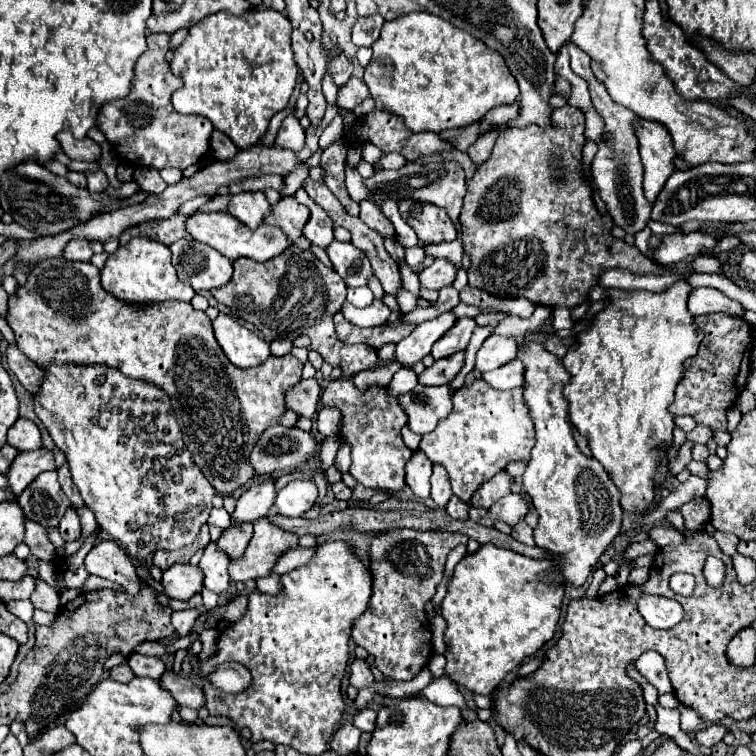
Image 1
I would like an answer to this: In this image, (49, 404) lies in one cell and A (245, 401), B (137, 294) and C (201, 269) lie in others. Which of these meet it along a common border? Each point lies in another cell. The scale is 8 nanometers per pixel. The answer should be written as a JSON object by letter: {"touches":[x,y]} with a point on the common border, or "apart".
{"A":{"touches":[158,387]},"B":"apart","C":"apart"}

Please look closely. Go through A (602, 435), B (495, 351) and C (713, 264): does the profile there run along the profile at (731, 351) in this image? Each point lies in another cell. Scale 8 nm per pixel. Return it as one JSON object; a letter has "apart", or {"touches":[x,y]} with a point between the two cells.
{"A":{"touches":[684,364]},"B":"apart","C":"apart"}

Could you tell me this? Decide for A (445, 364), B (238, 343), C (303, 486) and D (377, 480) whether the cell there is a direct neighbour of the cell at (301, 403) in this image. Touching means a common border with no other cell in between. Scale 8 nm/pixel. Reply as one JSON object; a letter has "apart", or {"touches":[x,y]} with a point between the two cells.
{"A":"apart","B":"apart","C":"apart","D":{"touches":[319,397]}}

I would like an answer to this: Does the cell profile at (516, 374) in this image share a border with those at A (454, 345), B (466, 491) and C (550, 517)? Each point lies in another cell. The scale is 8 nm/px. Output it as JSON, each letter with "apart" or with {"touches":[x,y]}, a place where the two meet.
{"A":"apart","B":{"touches":[498,388]},"C":{"touches":[523,369]}}

